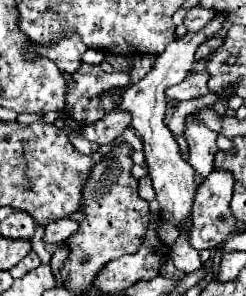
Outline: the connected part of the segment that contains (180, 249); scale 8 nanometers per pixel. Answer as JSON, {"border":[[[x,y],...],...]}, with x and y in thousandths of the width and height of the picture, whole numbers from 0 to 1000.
{"border":[[[878,54],[821,108],[805,115],[756,115],[732,135],[707,135],[699,149],[675,155],[675,169],[634,196],[618,236],[553,284],[528,291],[480,291],[455,304],[431,304],[423,318],[407,318],[407,358],[431,385],[447,378],[528,378],[537,392],[537,426],[553,439],[553,453],[577,466],[585,480],[585,520],[593,520],[593,554],[610,574],[610,601],[626,615],[626,642],[634,642],[634,676],[650,682],[650,723],[659,743],[683,757],[707,757],[732,777],[732,797],[715,811],[715,824],[691,845],[691,872],[707,878],[707,899],[740,919],[789,919],[821,899],[805,845],[764,818],[764,791],[772,777],[748,770],[748,757],[772,743],[780,723],[780,682],[797,669],[797,622],[789,622],[789,568],[740,534],[724,480],[707,473],[699,446],[683,439],[683,426],[667,419],[667,392],[675,392],[675,365],[683,365],[683,338],[675,338],[675,297],[732,284],[756,250],[780,236],[789,223],[789,176],[797,162],[862,128],[870,115],[886,115],[886,101],[911,88],[919,61],[911,54]]]}

